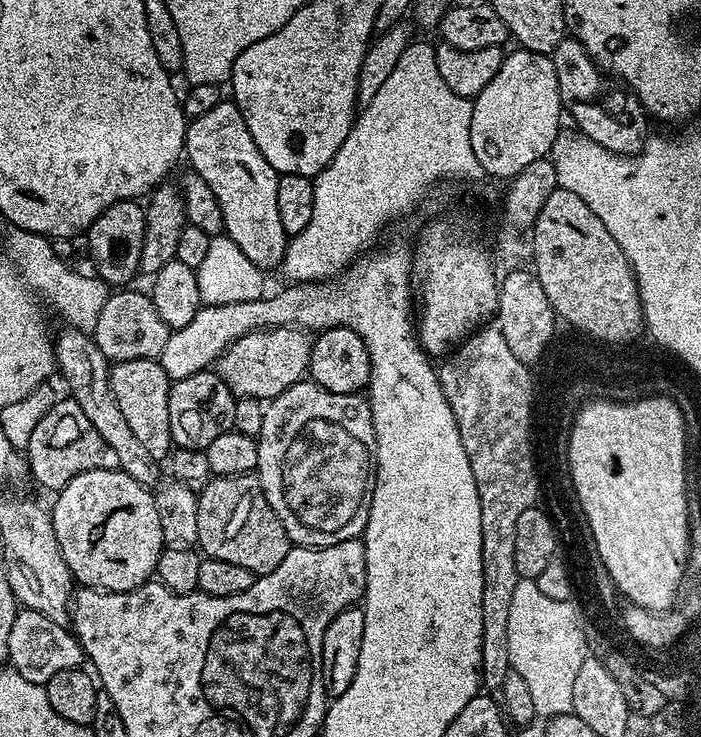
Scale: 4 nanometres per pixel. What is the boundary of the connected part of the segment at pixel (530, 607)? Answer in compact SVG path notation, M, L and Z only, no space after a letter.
M520 579L514 586L514 602L510 605L510 662L511 671L522 674L530 695L534 697L534 710L537 717L551 718L567 716L572 711L573 683L583 660L590 655L589 637L584 637L584 628L580 625L580 612L568 600L559 600L539 588L536 580Z

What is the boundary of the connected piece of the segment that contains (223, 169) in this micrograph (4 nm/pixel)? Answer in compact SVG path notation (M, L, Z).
M235 102L218 103L212 110L191 121L184 129L184 151L189 160L191 171L197 172L210 186L214 198L218 198L218 206L222 206L222 222L224 232L242 249L242 254L254 262L262 270L279 269L284 262L288 249L289 234L282 230L282 218L278 215L278 182L280 176L262 158L262 150L254 146L254 138L250 138L250 130L246 130L246 118L238 110Z

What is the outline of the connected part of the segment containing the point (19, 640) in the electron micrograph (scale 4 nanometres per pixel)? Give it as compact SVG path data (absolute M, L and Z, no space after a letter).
M21 607L14 618L7 652L7 663L18 674L22 674L22 678L26 678L26 682L43 685L47 684L50 678L54 678L54 674L58 674L58 670L81 667L82 661L85 659L83 648L65 625L50 622L50 618L46 618L46 614L25 607Z

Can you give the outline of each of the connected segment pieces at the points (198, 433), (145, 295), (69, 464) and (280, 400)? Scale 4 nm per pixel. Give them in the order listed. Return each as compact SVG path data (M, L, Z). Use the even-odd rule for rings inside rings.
M214 370L190 374L190 378L172 381L170 390L170 434L172 443L178 448L204 451L214 438L233 431L234 402L230 386Z
M116 290L111 293L102 306L102 314L98 314L98 322L90 333L98 350L109 362L130 362L138 358L157 359L162 350L166 350L169 328L158 310L154 310L154 302L147 291L128 292L132 290Z
M60 398L46 414L46 418L38 422L26 449L26 463L31 479L36 479L44 488L59 490L68 485L70 478L78 478L78 474L86 474L90 470L118 469L118 454L114 454L113 448L102 438L102 434L94 430L94 422L86 419L86 414L82 414L82 406L78 406L78 402L70 398Z
M311 379L299 380L294 386L290 386L282 394L267 401L262 418L262 430L258 437L258 466L255 475L260 477L260 485L266 494L266 502L270 502L270 510L282 522L289 541L301 548L325 548L334 546L338 542L357 539L363 533L368 521L368 511L372 505L372 485L374 483L374 453L376 451L376 435L374 434L374 422L372 421L372 408L363 395L357 394L330 394L322 386L313 384Z

